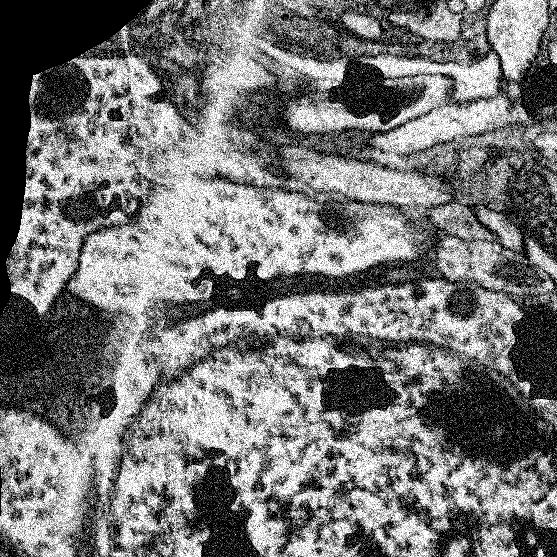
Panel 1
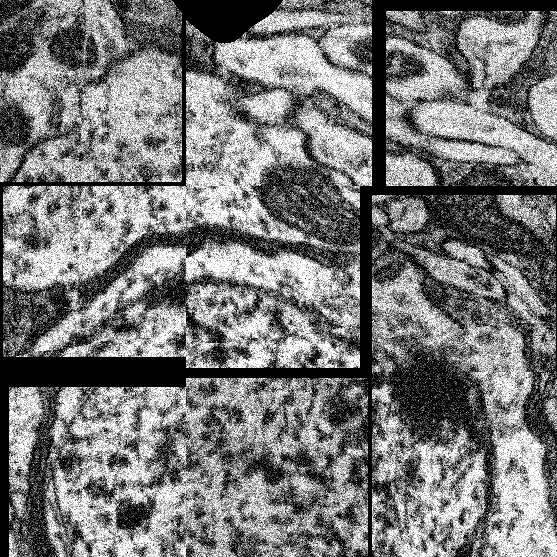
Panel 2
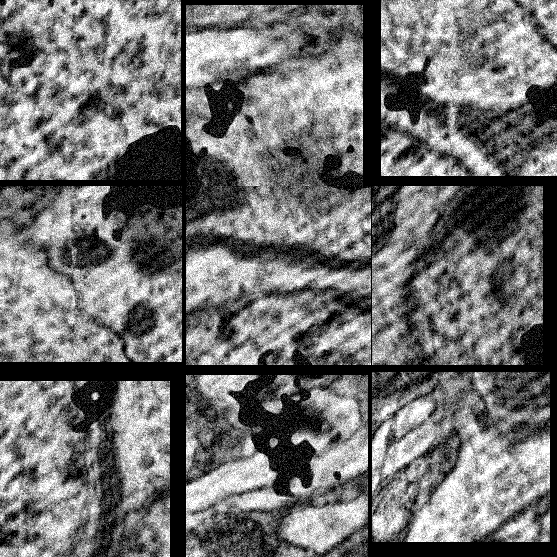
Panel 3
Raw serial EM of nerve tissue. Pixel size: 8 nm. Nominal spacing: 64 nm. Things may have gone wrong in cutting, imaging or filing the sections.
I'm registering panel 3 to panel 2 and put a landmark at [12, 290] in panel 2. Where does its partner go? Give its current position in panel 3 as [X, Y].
[511, 104]

